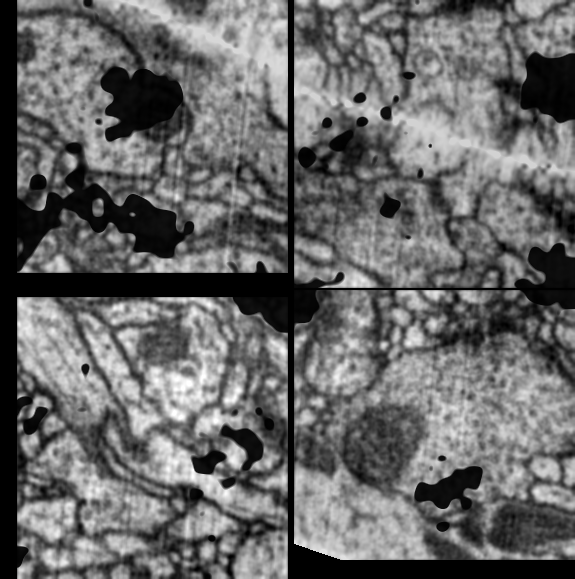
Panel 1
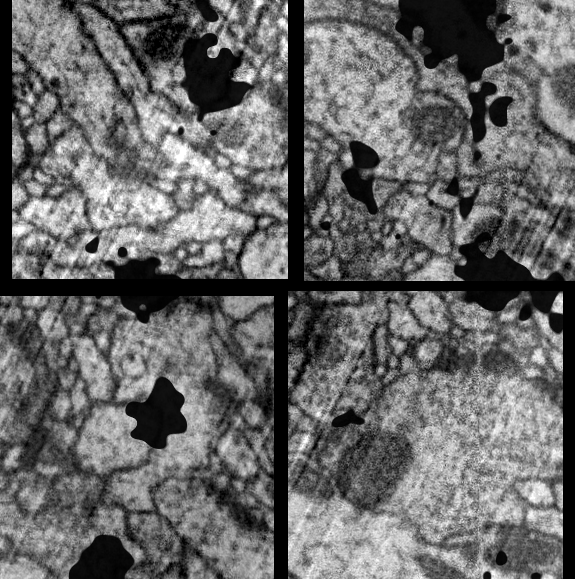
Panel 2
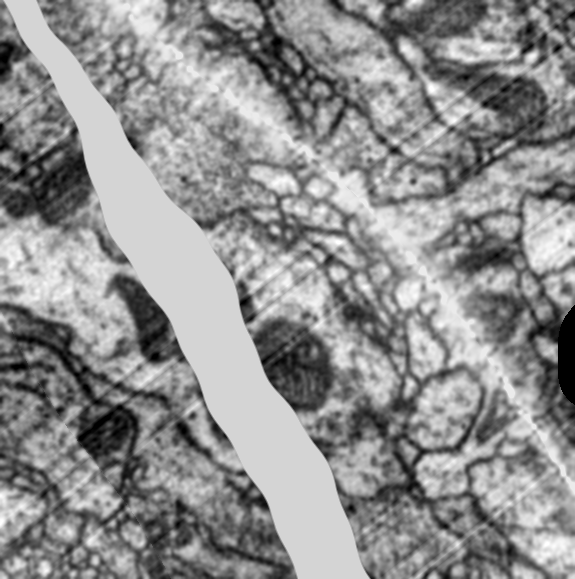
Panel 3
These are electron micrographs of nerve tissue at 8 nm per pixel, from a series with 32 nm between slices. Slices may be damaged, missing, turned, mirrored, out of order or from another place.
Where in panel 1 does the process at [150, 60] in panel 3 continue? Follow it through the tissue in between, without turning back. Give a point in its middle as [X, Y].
[435, 323]

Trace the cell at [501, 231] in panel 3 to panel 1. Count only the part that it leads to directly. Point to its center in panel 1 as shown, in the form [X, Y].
[229, 544]

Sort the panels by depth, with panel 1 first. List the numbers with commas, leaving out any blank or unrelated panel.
1, 2, 3

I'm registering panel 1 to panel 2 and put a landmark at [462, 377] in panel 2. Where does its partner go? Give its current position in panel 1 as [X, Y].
[468, 353]

